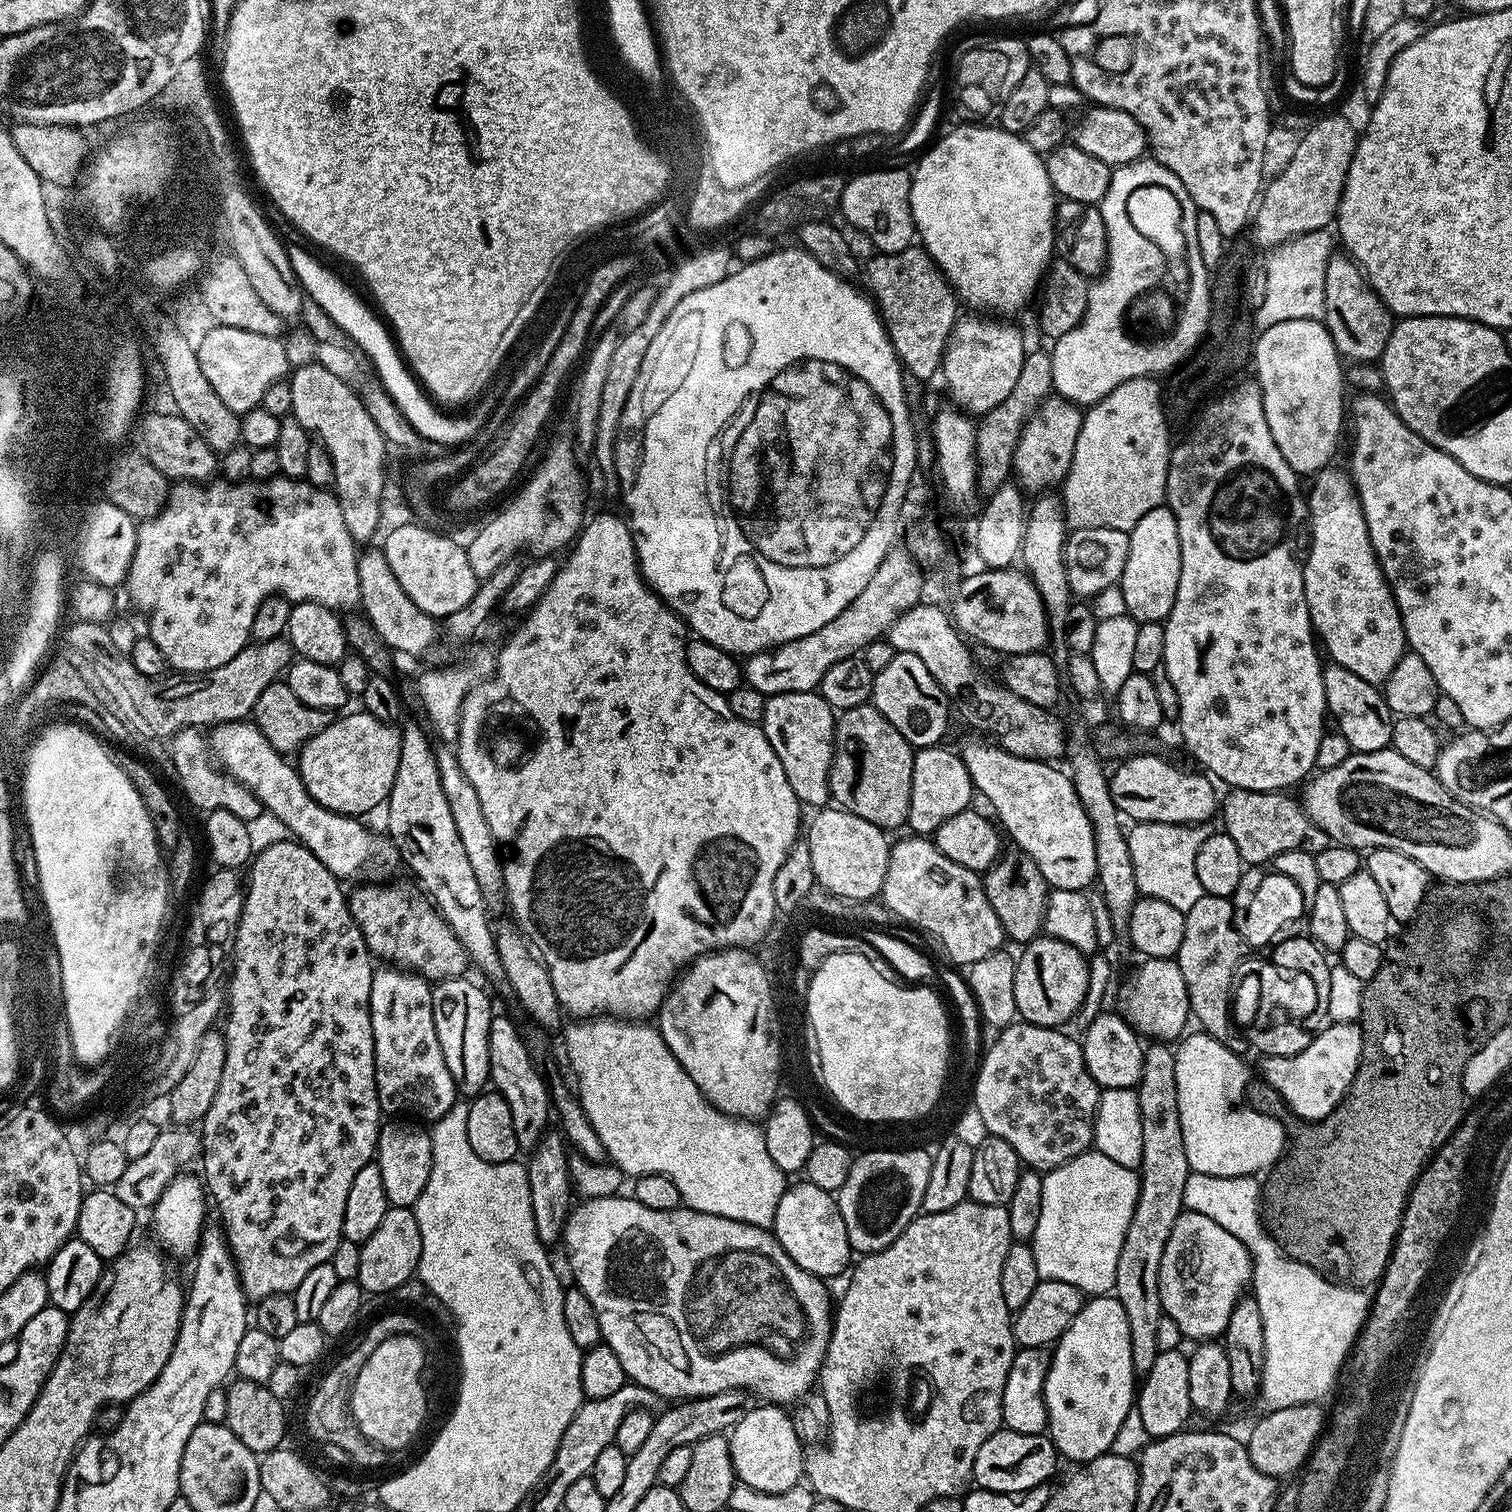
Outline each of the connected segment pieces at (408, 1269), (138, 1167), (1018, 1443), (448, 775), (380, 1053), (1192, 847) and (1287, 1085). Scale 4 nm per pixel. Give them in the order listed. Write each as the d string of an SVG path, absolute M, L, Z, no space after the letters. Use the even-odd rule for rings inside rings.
M388 1207L382 1214L382 1222L374 1229L374 1234L360 1245L358 1274L355 1281L365 1293L392 1292L400 1288L408 1279L417 1275L422 1254L422 1230L418 1230L418 1218L412 1208Z
M168 1126L158 1134L157 1140L152 1143L152 1147L147 1154L142 1154L142 1158L134 1158L128 1161L126 1171L118 1177L118 1182L114 1185L116 1197L126 1206L137 1210L150 1210L158 1202L162 1190L170 1186L170 1182L175 1176L181 1175L192 1163L197 1163L202 1152L201 1136L199 1131L188 1126Z
M1001 1430L982 1442L978 1458L974 1458L972 1478L975 1487L991 1492L1025 1492L1053 1479L1051 1476L1056 1472L1056 1460L1058 1453L1047 1435L1035 1436Z
M440 744L435 747L437 758L438 772L442 782L444 795L450 805L452 817L456 822L458 835L465 847L468 855L469 863L474 869L474 875L480 885L482 898L484 898L486 911L489 915L495 916L506 910L507 892L505 890L505 878L502 856L498 854L500 850L498 842L490 830L486 816L482 813L481 802L478 799L478 794L475 793L474 786L466 777L465 772L461 768L461 764L457 760L455 749L448 744Z
M400 966L380 967L373 971L368 1003L374 1034L380 1111L384 1114L393 1112L396 1118L415 1118L420 1122L440 1120L455 1106L458 1093L434 1030L433 985L419 972Z
M1139 821L1132 828L1127 838L1135 881L1141 895L1169 902L1179 912L1188 912L1206 894L1198 878L1197 854L1210 834L1208 826Z
M1329 1023L1313 1035L1310 1046L1306 1046L1306 1050L1302 1050L1302 1054L1279 1058L1264 1056L1261 1059L1260 1072L1264 1075L1265 1082L1288 1103L1289 1110L1294 1115L1301 1116L1304 1122L1315 1122L1326 1118L1340 1105L1344 1095L1348 1093L1349 1086L1354 1082L1360 1065L1360 1055L1364 1049L1364 1034L1360 1031L1359 1023L1331 1024Z

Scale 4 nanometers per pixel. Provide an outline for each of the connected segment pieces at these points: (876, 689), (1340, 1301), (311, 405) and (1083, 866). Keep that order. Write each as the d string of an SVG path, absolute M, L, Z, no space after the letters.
M897 652L880 672L872 678L872 699L870 701L886 719L912 744L913 749L935 748L941 743L948 728L949 697L944 695L942 686L934 682L934 674L926 670L915 654Z
M1189 1171L1184 1191L1184 1206L1194 1214L1206 1214L1206 1218L1214 1218L1214 1222L1218 1222L1222 1230L1234 1234L1234 1238L1238 1238L1238 1242L1242 1242L1252 1256L1250 1288L1258 1302L1258 1310L1262 1310L1266 1338L1266 1362L1262 1370L1258 1400L1261 1400L1266 1406L1264 1408L1268 1410L1323 1401L1322 1398L1331 1390L1336 1375L1339 1372L1341 1375L1356 1337L1368 1319L1369 1293L1333 1282L1329 1277L1315 1272L1310 1266L1284 1255L1284 1250L1264 1226L1262 1184L1256 1176L1215 1176Z
M309 362L300 369L293 371L290 376L290 398L292 399L291 415L300 425L308 431L324 449L330 454L334 462L334 474L336 482L334 495L342 506L342 518L346 518L346 530L350 530L352 539L357 542L371 541L376 534L381 518L381 500L383 498L384 476L386 469L386 457L384 448L386 441L375 425L374 419L367 413L367 406L361 393L352 389L353 385L342 378L334 378L326 366Z
M984 738L976 739L980 740L966 741L964 748L959 749L959 754L964 759L973 789L979 795L981 792L992 803L999 827L1003 829L1006 836L1008 831L1008 836L1012 839L1011 843L1015 847L1021 852L1030 854L1030 858L1034 858L1038 870L1042 870L1042 878L1046 878L1049 889L1061 888L1070 891L1087 889L1087 884L1091 885L1096 878L1094 830L1086 810L1082 810L1082 802L1078 802L1078 794L1072 785L1071 775L1063 767L1055 768L1057 766L1055 763L1015 756L1000 747L999 743L989 742Z

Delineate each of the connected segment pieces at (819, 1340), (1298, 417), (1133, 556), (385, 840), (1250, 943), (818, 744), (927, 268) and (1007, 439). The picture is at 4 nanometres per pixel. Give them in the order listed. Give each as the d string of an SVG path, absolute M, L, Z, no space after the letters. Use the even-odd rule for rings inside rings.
M617 1194L608 1197L594 1197L592 1199L581 1199L579 1203L573 1207L568 1214L568 1220L565 1222L564 1234L562 1237L562 1249L568 1255L568 1268L572 1271L575 1287L582 1290L582 1294L586 1294L586 1298L590 1298L590 1303L594 1305L594 1311L598 1314L598 1323L602 1325L602 1341L610 1346L610 1350L614 1350L614 1354L618 1354L618 1362L622 1362L622 1370L625 1377L633 1384L639 1384L646 1390L655 1392L659 1398L669 1396L669 1401L684 1402L689 1398L697 1396L709 1396L710 1394L718 1394L726 1390L734 1390L742 1388L749 1393L764 1396L765 1401L778 1404L781 1406L791 1405L800 1399L807 1392L813 1391L814 1385L817 1383L820 1375L820 1367L824 1361L824 1355L828 1349L828 1343L832 1337L832 1321L834 1319L833 1301L828 1301L828 1288L821 1277L810 1274L806 1270L802 1270L802 1266L798 1266L798 1262L794 1262L794 1258L790 1258L790 1254L786 1254L786 1250L782 1250L782 1246L776 1241L775 1235L767 1228L759 1228L758 1226L750 1226L746 1222L734 1222L730 1218L718 1218L718 1214L702 1214L696 1212L693 1208L679 1207L674 1210L650 1210L650 1206L642 1206L642 1202L638 1202L631 1195Z
M1287 320L1286 322L1278 322L1274 326L1263 329L1255 337L1254 340L1254 368L1256 364L1255 379L1258 381L1260 388L1264 391L1264 409L1266 410L1266 422L1270 426L1270 434L1274 434L1274 442L1278 446L1278 450L1282 450L1282 458L1286 458L1286 462L1290 462L1297 474L1315 474L1324 471L1333 463L1332 455L1336 452L1336 443L1340 440L1340 427L1346 424L1346 396L1344 400L1344 388L1346 389L1345 369L1341 366L1342 357L1337 352L1334 342L1330 338L1328 329L1318 320Z
M1166 506L1155 508L1138 518L1128 533L1128 541L1130 554L1118 585L1118 593L1124 599L1123 611L1140 624L1159 624L1167 620L1170 610L1174 610L1174 598L1178 594L1182 566L1178 522Z
M243 719L218 724L207 733L206 739L209 748L212 749L216 763L228 775L234 777L238 783L246 786L246 790L250 790L255 794L261 809L277 815L286 824L289 833L299 843L303 844L305 848L308 848L310 854L314 854L314 858L318 858L318 862L322 862L322 866L326 866L326 870L330 870L338 878L364 875L366 878L365 881L368 882L388 882L393 878L399 877L396 875L399 874L400 870L402 871L400 852L389 837L384 834L379 836L378 833L371 832L364 825L364 822L361 822L357 817L343 816L337 812L331 812L330 810L326 810L318 802L314 802L302 782L299 771L293 765L291 768L284 761L287 760L285 753L274 750L274 746L270 746L270 742L266 742L262 730L255 723Z
M1259 865L1245 867L1232 895L1236 928L1243 934L1242 939L1249 949L1260 948L1268 943L1271 945L1274 937L1283 933L1285 931L1283 928L1291 920L1296 920L1299 916L1301 919L1306 912L1306 901L1302 890L1298 890L1298 886L1290 882L1290 878L1273 871L1269 871L1268 876L1263 876L1262 872L1263 869Z
M819 691L790 692L769 696L764 711L762 727L770 746L774 746L774 754L778 754L778 762L782 762L782 770L786 770L786 779L790 782L790 790L800 799L801 805L819 810L829 803L828 775L832 765L832 755L836 745L837 713L821 698Z
M913 246L902 250L901 252L885 252L883 254L873 255L873 260L869 262L868 266L866 264L866 276L868 272L868 288L867 291L870 293L871 299L874 301L879 313L880 319L884 322L884 327L888 329L888 336L892 340L892 345L896 351L897 356L900 357L900 363L902 365L903 371L907 373L909 377L912 376L916 380L928 380L932 375L939 373L941 371L944 362L944 347L946 342L950 338L952 333L952 328L956 324L958 319L958 297L952 290L951 284L948 280L941 274L940 267L932 261L930 254L922 246Z
M1029 351L1023 360L1021 373L1009 398L1000 402L994 409L986 412L977 423L976 465L977 489L989 496L1001 487L1011 475L1013 450L1017 446L1025 421L1039 407L1041 401L1051 395L1053 386L1052 357L1047 351Z

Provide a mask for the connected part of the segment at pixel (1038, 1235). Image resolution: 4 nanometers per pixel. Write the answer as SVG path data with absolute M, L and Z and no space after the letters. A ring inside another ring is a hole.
M1089 1150L1043 1177L1038 1226L1030 1241L1041 1280L1070 1282L1089 1297L1111 1293L1116 1286L1122 1238L1126 1238L1140 1194L1137 1169L1118 1166L1114 1158Z

